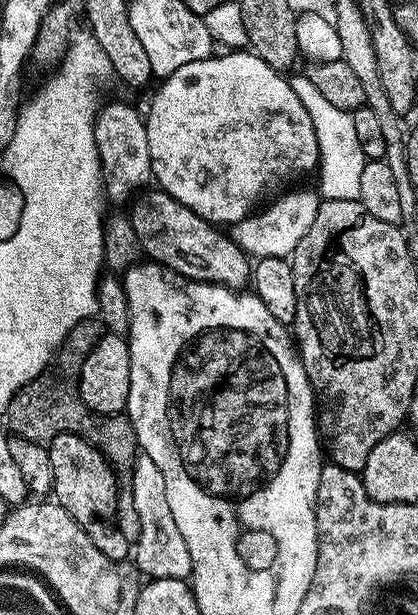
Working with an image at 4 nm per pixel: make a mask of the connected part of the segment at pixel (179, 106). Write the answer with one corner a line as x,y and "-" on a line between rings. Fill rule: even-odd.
254,52
213,54
207,60
189,62
189,66
162,77
160,84
151,109
145,112
151,175
162,191
210,224
233,226
241,222
280,191
279,176
299,176
318,169
319,147
309,110
301,106
290,79
273,71

